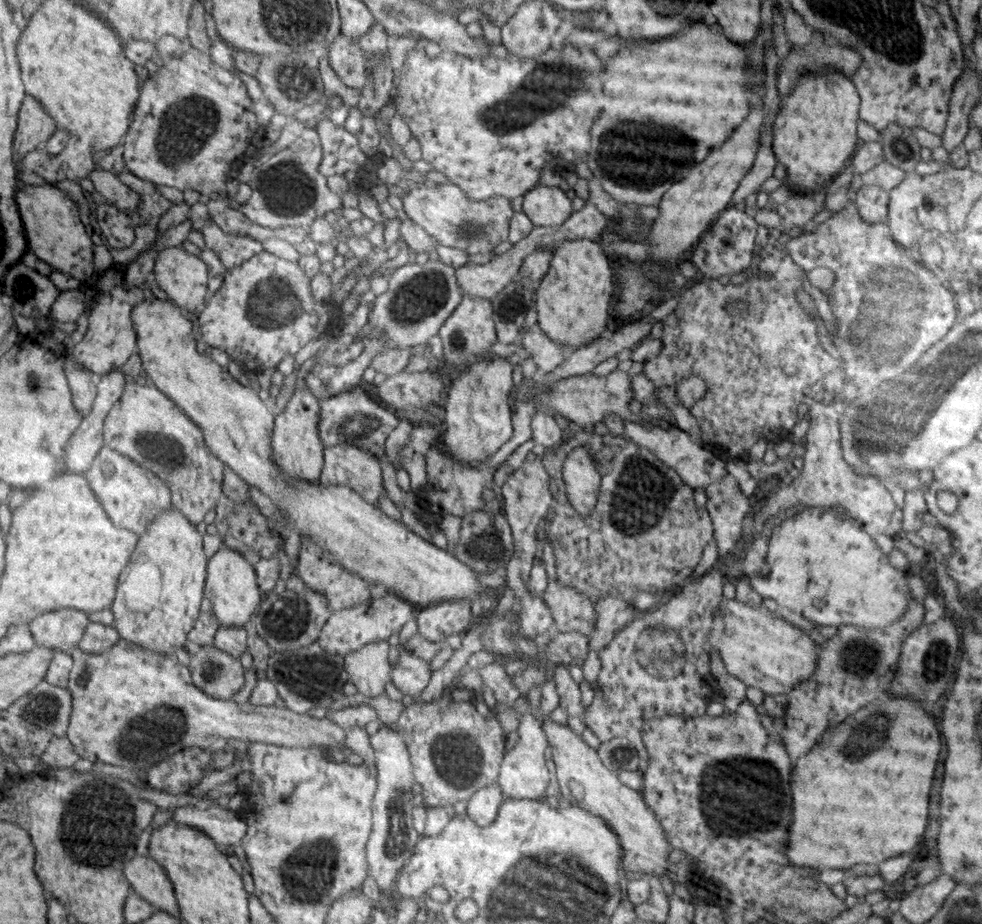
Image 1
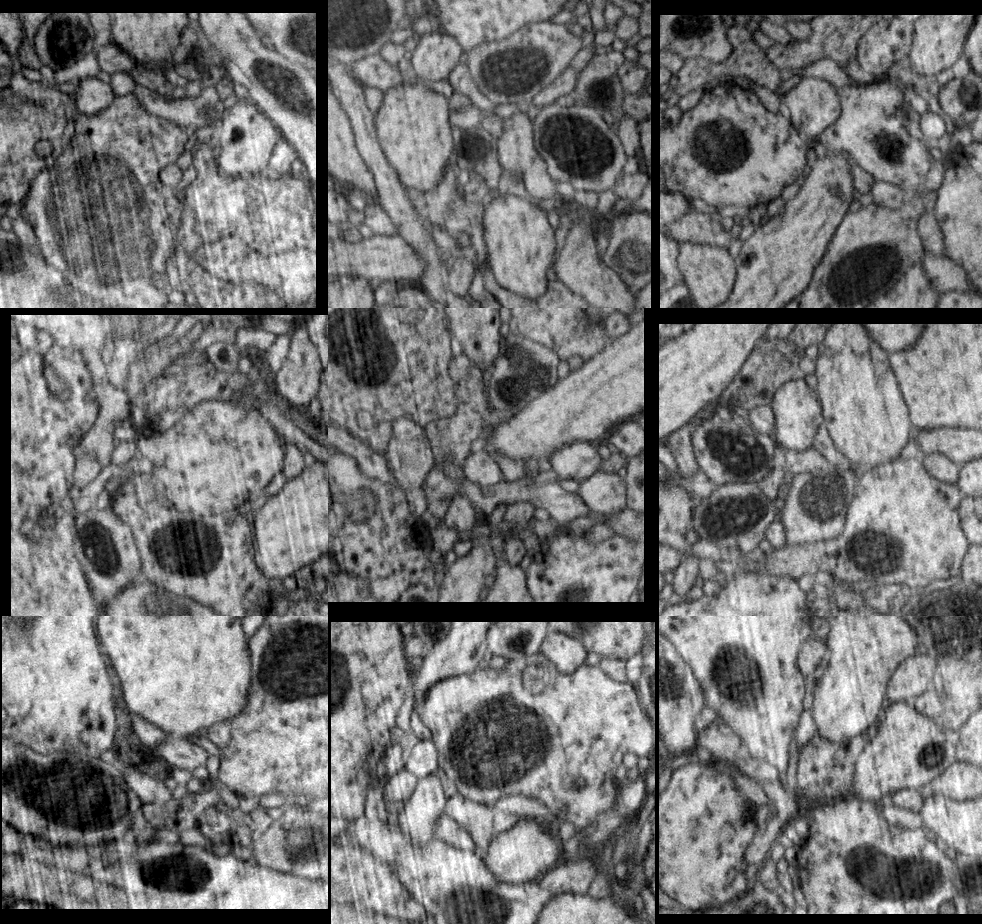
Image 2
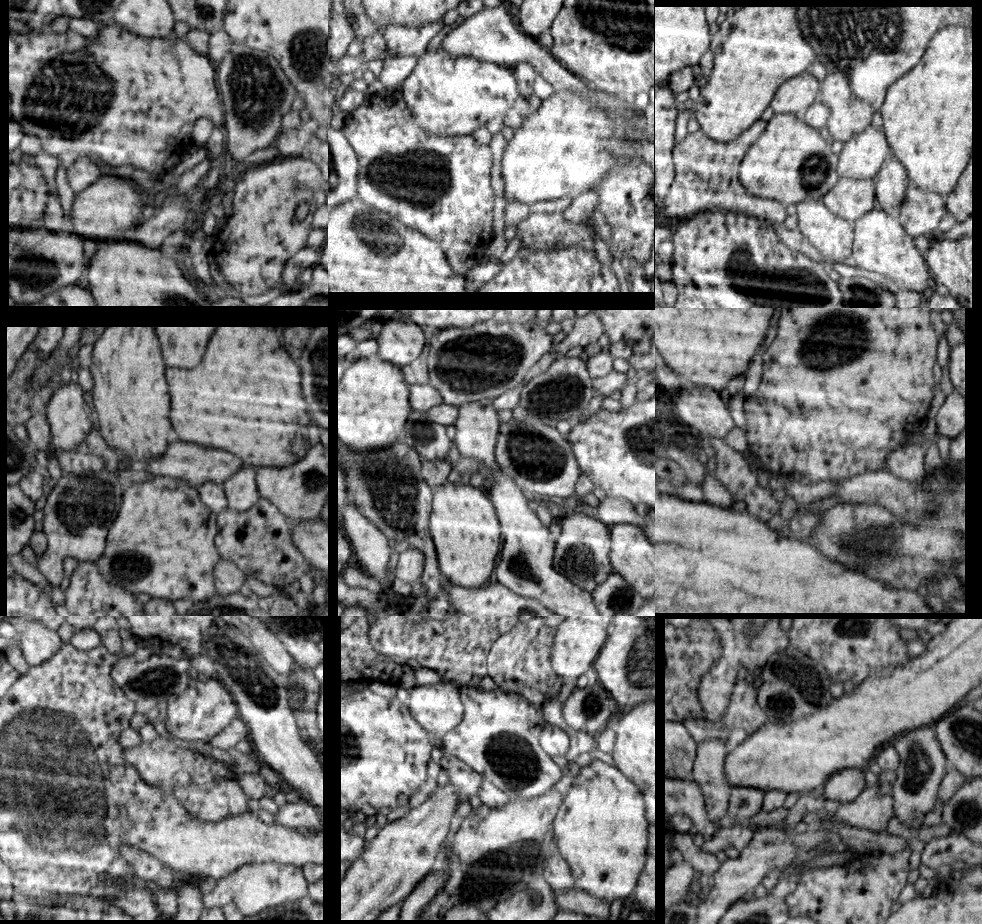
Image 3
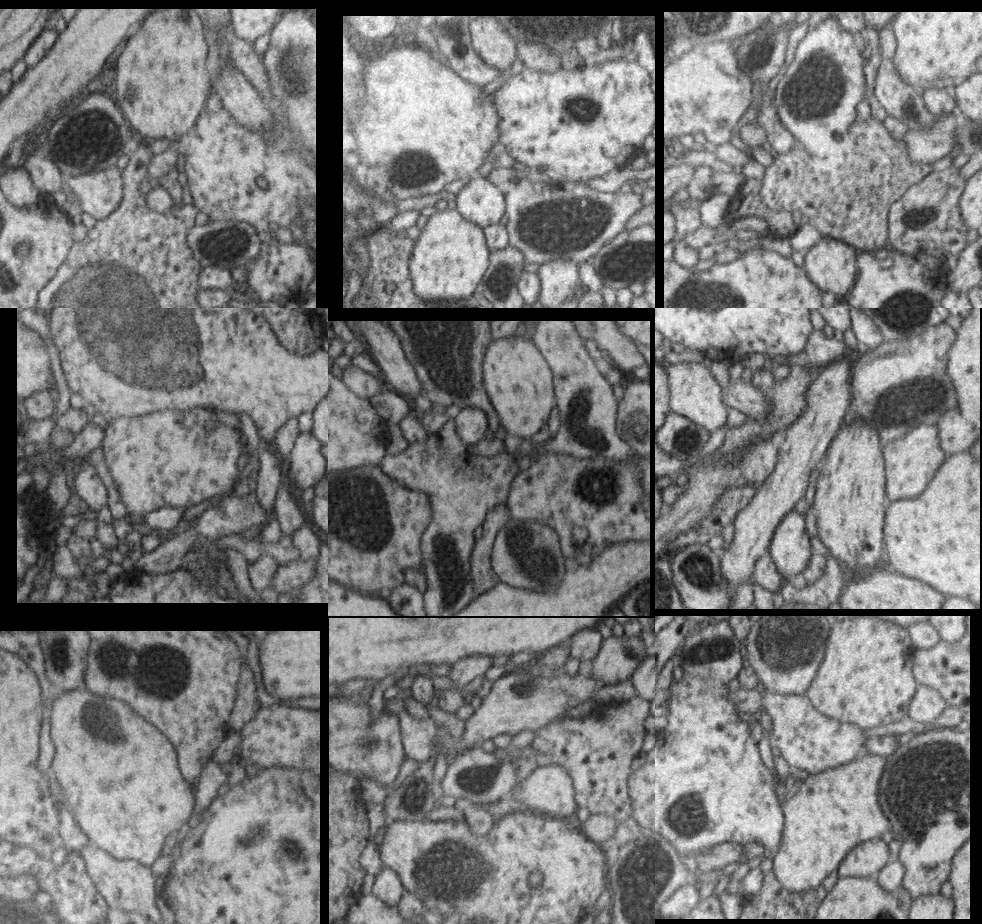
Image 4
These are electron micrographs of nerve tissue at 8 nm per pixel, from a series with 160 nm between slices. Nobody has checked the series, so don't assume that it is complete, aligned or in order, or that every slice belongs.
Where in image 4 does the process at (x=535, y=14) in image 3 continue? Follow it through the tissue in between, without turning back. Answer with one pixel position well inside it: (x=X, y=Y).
(x=307, y=464)

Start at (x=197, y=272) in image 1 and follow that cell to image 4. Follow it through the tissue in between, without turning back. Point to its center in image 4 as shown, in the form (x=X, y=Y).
(x=832, y=265)

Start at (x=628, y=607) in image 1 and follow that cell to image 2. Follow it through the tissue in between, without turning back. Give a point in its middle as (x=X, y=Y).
(x=409, y=455)

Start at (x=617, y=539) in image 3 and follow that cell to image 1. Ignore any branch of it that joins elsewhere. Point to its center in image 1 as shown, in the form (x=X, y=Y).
(x=296, y=448)

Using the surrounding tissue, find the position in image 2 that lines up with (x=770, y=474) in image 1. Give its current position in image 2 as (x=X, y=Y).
(x=250, y=361)

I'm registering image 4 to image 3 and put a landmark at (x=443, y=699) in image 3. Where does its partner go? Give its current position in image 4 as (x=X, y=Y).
(x=835, y=263)

